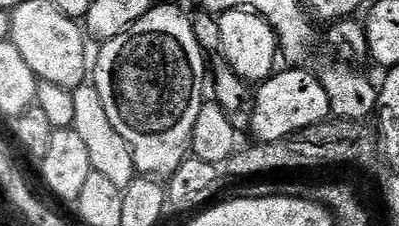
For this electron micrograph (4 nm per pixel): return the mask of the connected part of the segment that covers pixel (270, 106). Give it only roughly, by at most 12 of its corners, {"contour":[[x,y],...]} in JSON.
{"contour":[[317,72],[257,86],[253,140],[276,143],[331,116]]}

